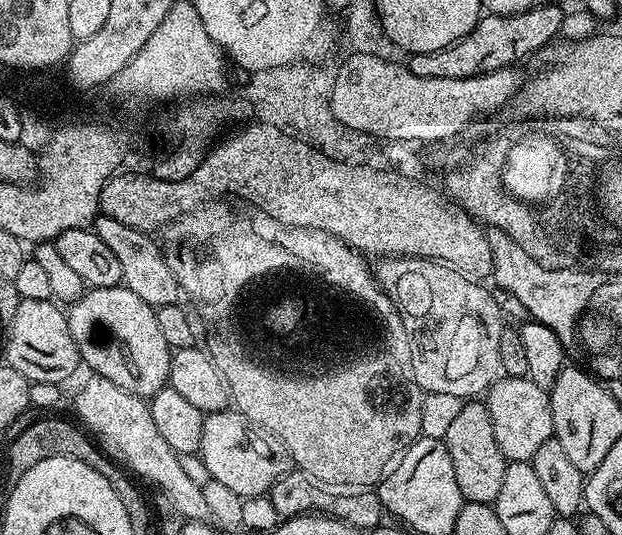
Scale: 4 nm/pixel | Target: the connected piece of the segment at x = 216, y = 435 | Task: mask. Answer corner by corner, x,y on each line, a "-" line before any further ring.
234,410
204,415
198,453
202,456
211,479
229,486
234,494
242,498
270,493
273,482
277,482
293,468
291,455
278,438
256,428
253,421

